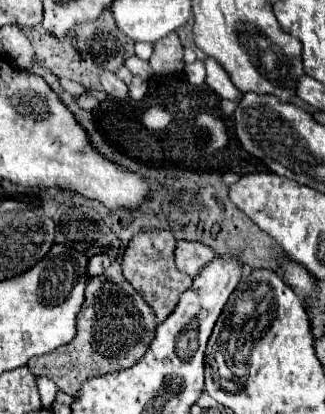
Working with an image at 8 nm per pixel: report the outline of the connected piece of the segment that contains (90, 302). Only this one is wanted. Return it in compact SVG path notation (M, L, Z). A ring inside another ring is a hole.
M112 263L108 271L104 271L104 275L88 279L84 299L86 301L76 315L78 333L72 343L28 361L28 369L34 375L44 375L52 379L60 391L72 397L76 397L76 391L82 387L84 381L96 375L122 371L126 367L132 367L132 363L140 361L156 331L154 311L124 279L120 263Z

